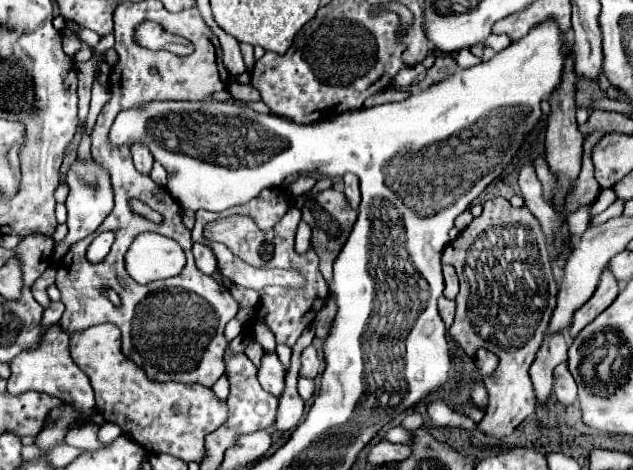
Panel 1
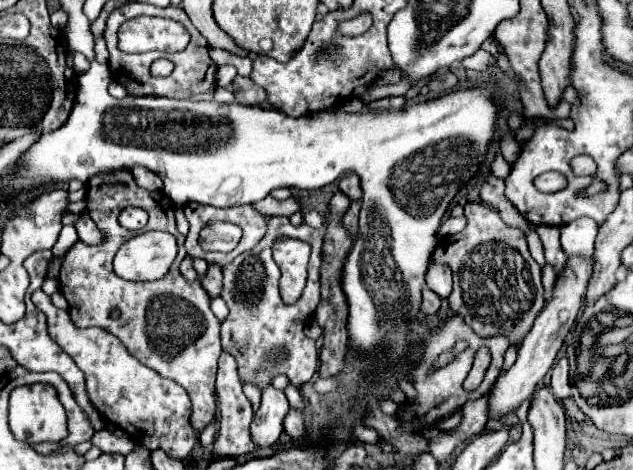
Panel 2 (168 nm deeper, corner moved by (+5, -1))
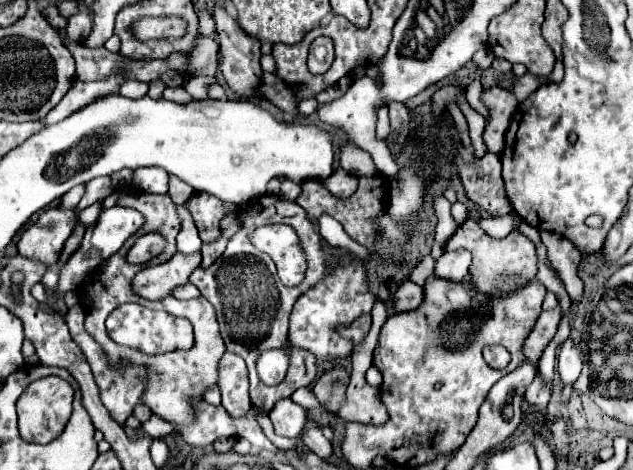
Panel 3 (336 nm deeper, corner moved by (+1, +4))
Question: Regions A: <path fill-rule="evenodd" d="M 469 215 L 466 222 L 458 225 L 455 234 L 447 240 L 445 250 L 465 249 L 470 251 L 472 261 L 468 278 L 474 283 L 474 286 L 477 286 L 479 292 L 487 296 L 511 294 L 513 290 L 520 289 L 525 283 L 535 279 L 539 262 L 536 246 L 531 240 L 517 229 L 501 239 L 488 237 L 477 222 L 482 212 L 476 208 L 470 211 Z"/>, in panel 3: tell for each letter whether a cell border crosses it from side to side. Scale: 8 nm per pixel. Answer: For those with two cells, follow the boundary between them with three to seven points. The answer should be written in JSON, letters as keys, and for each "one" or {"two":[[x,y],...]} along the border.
{"A":"one"}

